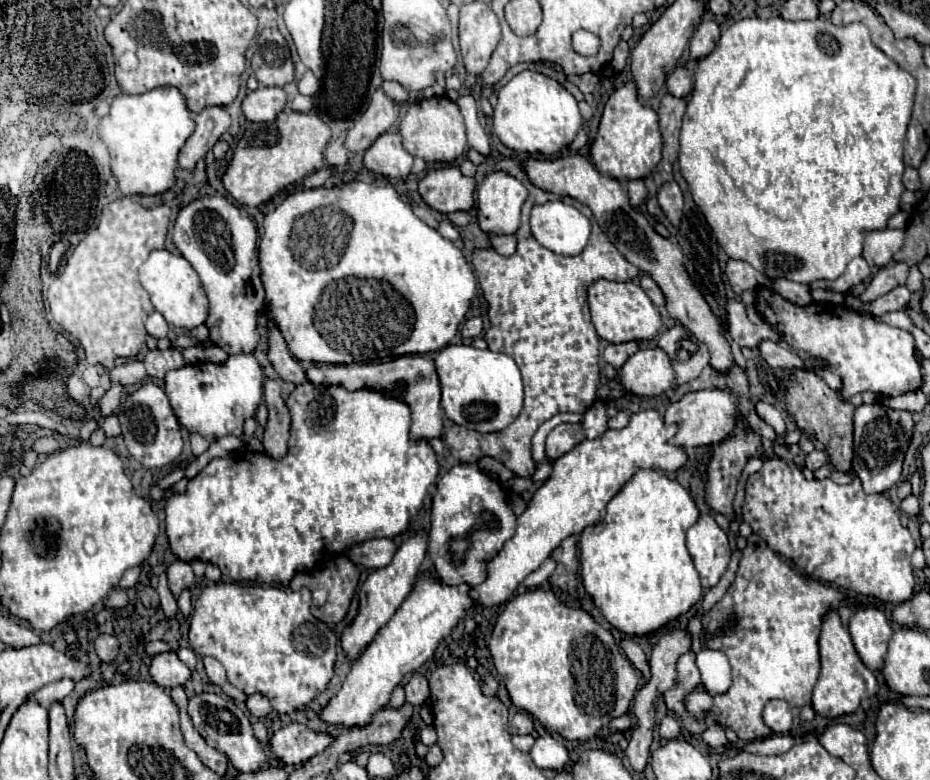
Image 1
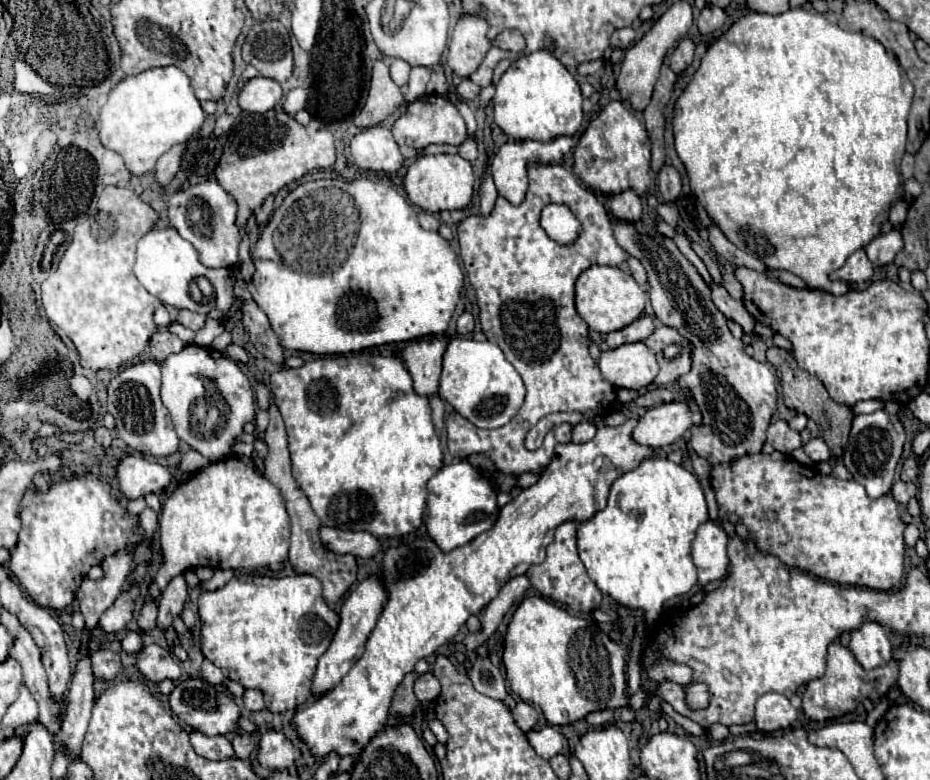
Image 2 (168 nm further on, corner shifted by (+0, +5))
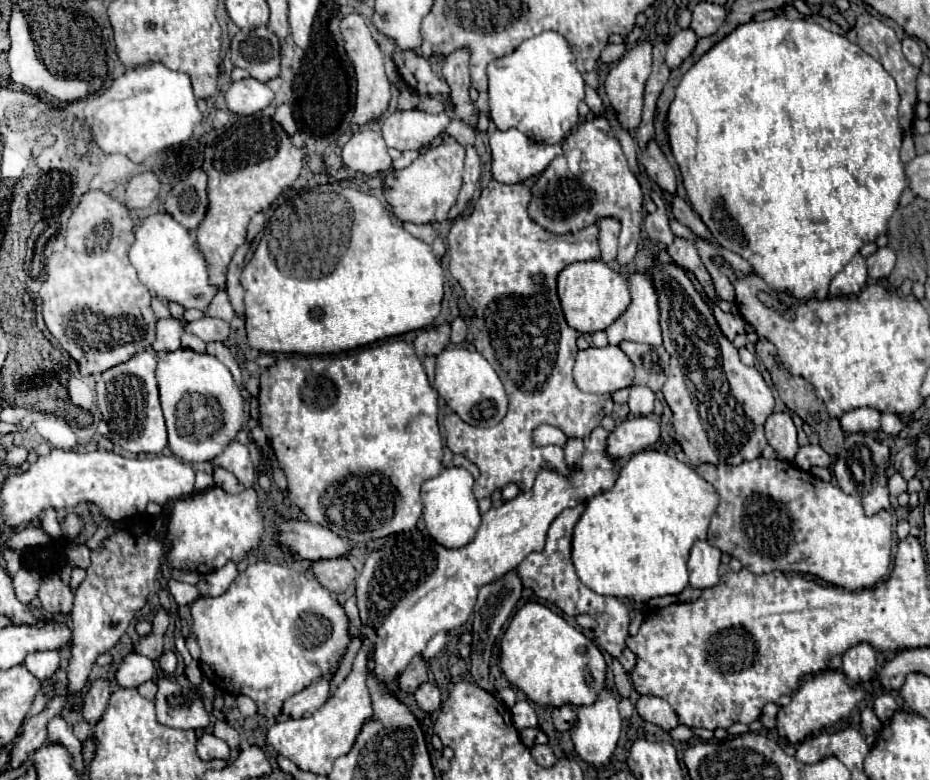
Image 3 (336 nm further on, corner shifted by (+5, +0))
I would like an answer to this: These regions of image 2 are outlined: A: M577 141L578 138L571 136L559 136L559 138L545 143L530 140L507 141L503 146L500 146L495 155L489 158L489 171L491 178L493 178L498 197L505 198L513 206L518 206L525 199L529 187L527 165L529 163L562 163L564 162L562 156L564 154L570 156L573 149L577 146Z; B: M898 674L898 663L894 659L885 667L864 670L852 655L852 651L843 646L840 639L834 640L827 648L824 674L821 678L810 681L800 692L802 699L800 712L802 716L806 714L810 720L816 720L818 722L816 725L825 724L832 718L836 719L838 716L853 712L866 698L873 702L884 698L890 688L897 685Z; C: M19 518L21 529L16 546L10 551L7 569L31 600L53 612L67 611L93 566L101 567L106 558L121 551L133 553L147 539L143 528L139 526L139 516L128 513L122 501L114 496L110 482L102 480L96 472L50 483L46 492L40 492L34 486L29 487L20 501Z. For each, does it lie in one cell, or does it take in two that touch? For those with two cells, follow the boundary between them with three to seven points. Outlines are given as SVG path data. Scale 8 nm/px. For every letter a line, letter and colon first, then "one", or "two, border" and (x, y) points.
A: one
B: one
C: one

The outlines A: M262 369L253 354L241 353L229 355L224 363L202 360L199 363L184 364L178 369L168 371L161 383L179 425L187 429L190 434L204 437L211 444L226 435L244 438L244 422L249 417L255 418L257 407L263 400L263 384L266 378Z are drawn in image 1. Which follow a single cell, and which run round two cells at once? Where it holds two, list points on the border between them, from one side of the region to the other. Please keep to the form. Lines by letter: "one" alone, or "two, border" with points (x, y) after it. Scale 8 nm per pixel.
A: one

